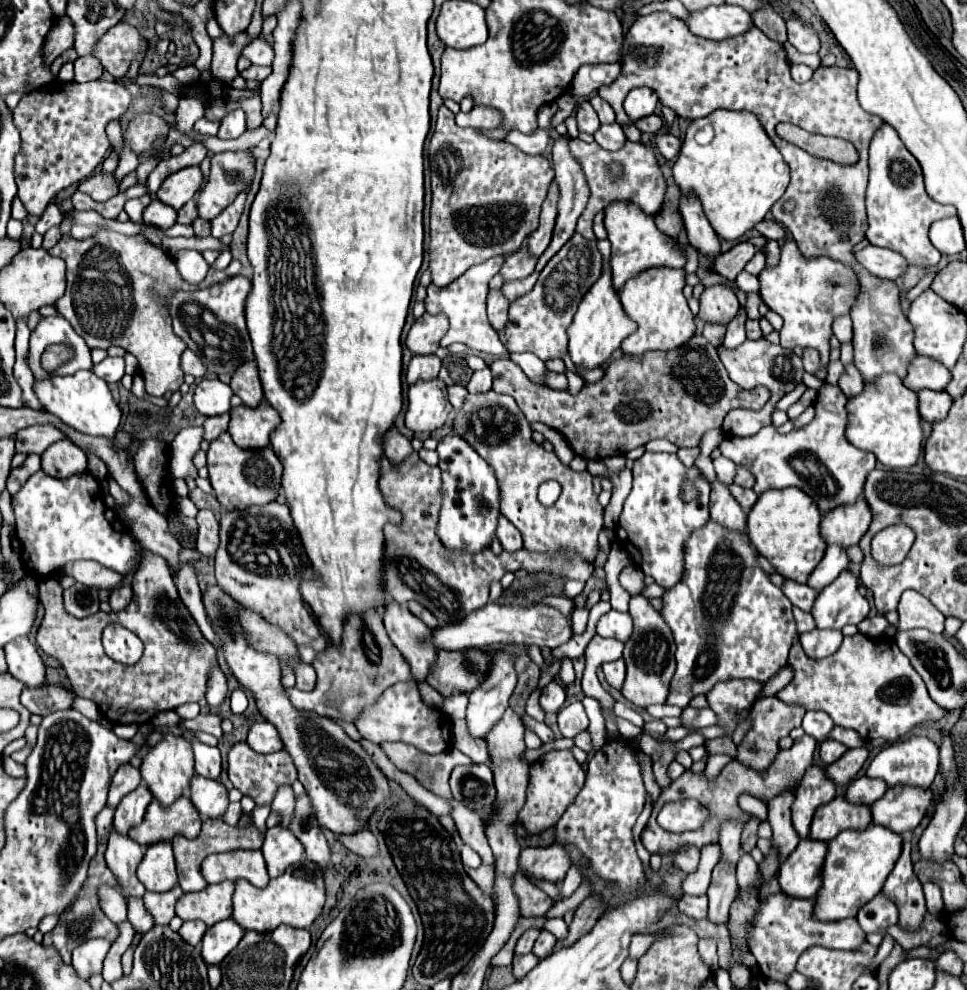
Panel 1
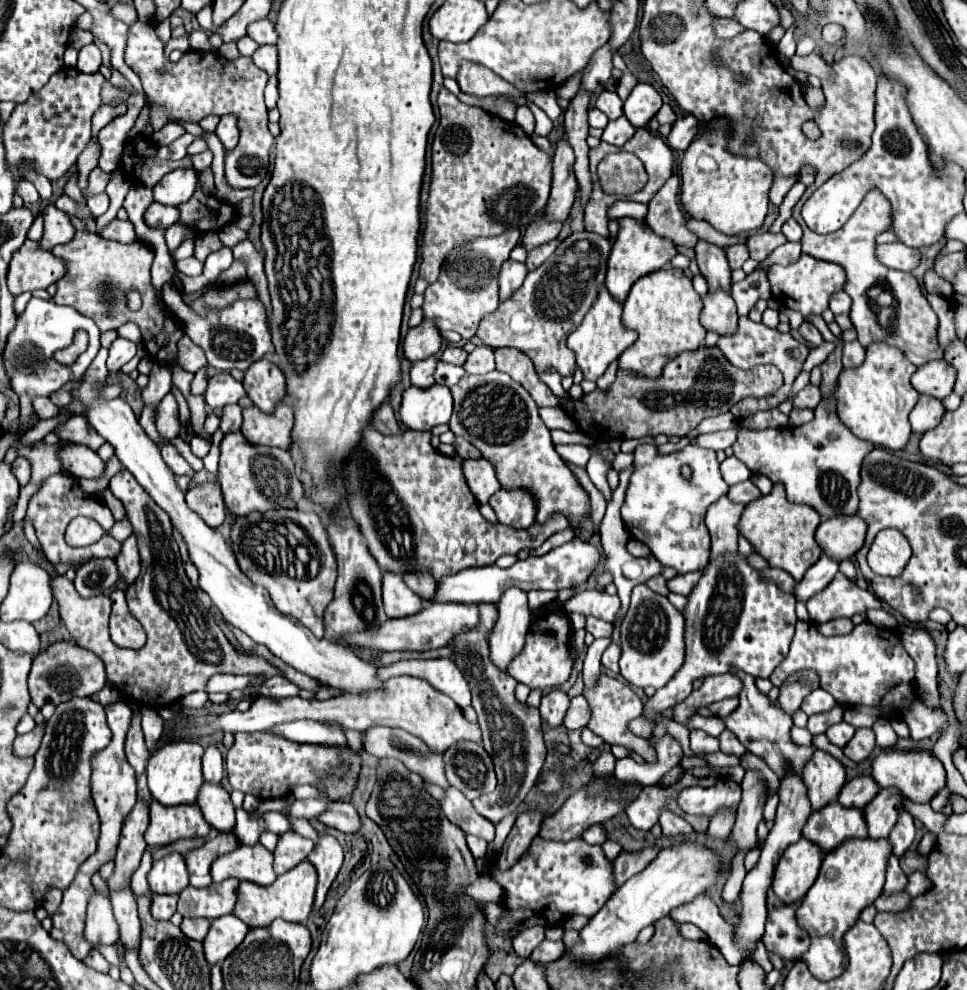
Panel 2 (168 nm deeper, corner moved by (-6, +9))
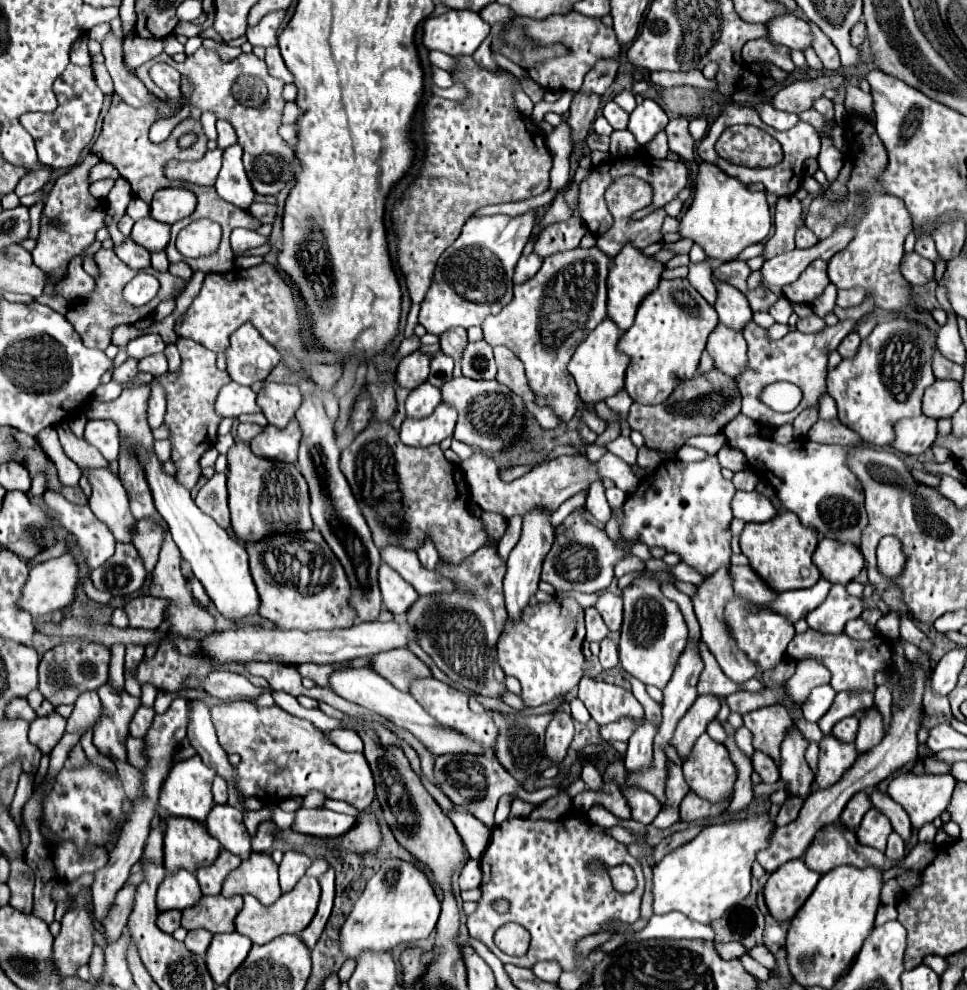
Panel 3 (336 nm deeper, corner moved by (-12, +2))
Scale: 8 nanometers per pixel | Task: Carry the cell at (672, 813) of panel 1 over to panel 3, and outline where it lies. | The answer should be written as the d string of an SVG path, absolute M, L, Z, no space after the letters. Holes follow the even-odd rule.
M702 735L696 741L682 769L690 789L704 801L722 803L734 795L736 765L732 763L728 749L708 735Z

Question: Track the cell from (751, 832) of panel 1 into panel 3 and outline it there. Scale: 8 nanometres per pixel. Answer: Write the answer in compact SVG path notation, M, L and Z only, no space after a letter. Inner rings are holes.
M798 663L796 673L786 683L786 689L790 699L802 705L808 699L810 691L818 685L826 685L828 679L830 679L828 669L820 667L820 663Z

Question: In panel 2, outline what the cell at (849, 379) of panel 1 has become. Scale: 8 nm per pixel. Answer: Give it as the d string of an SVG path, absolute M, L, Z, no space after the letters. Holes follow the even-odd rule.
M852 340L852 342L844 342L842 346L842 364L844 368L854 368L858 364L862 364L864 360L864 348L858 340Z

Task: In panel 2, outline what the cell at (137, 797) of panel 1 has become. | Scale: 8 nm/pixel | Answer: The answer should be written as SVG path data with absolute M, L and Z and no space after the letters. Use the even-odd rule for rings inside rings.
M138 800L122 828L116 852L116 868L114 874L108 878L110 894L118 892L118 888L122 888L122 884L126 884L126 880L130 880L134 870L140 866L140 858L146 850L144 842L146 828L148 828L148 806L142 800Z

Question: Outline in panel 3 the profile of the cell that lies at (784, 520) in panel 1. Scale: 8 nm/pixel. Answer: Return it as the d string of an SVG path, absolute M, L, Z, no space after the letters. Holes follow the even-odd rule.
M780 511L766 523L746 523L740 535L742 553L750 559L750 567L776 591L806 589L820 579L820 571L812 561L812 553L818 545L818 531L804 527L792 511Z

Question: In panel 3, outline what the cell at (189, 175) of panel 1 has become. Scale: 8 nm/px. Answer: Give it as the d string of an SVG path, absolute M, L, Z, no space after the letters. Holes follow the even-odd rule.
M166 187L160 189L150 203L150 217L162 223L176 223L182 217L188 217L196 209L196 195L184 187Z

